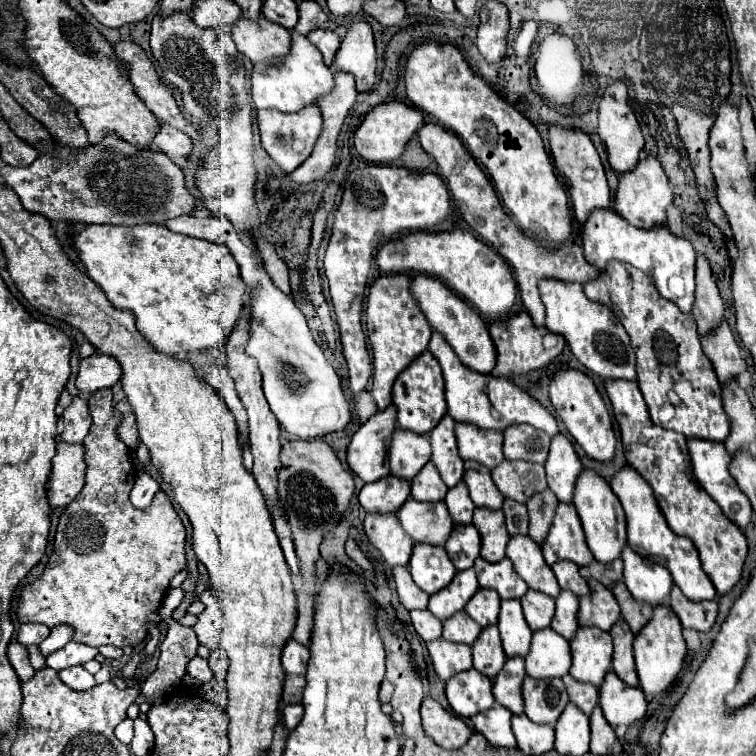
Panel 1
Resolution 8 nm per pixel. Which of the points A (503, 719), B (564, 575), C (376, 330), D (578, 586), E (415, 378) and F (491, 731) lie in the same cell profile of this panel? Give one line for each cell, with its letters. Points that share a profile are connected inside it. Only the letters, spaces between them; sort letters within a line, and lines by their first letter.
A F
B D
C
E

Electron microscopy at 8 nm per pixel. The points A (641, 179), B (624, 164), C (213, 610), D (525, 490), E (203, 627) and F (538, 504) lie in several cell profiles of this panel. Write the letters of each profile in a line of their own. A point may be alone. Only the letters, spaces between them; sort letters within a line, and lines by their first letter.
A
B
C E
D
F

